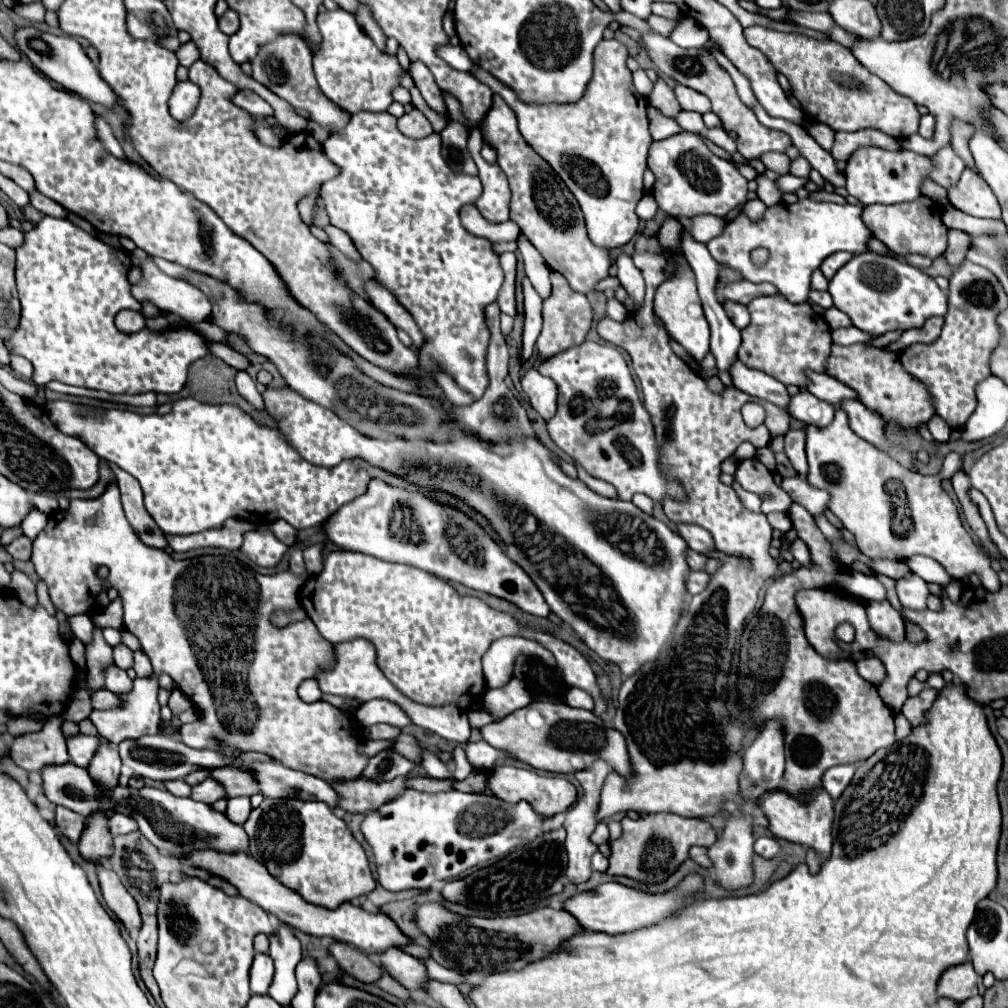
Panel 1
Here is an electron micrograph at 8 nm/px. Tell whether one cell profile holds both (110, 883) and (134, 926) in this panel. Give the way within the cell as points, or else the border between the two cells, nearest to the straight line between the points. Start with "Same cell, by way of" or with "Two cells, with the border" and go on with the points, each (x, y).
Same cell, by way of (125, 905)

